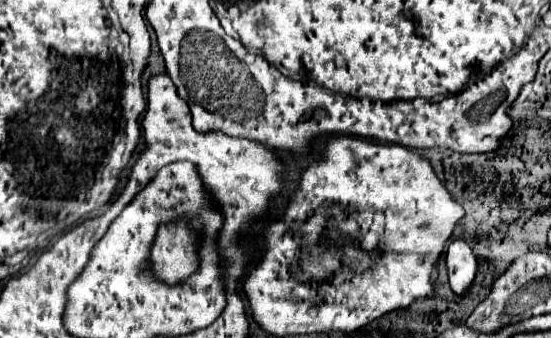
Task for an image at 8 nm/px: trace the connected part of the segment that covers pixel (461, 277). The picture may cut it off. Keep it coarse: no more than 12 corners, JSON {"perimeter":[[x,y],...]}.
{"perimeter":[[464,239],[446,249],[450,287],[464,295],[476,275],[476,255]]}

